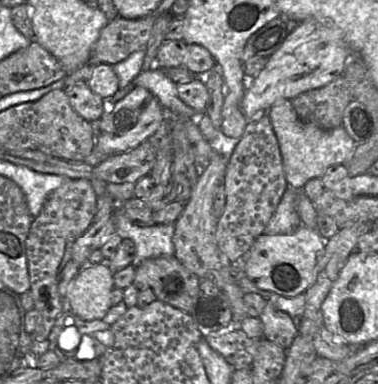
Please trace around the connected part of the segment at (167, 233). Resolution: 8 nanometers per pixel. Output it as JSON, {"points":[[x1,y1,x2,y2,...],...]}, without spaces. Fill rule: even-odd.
{"points":[[118,203,114,205,116,233,123,239,130,239,136,247,133,264,140,264,149,258,175,256,173,236,175,222,143,226,132,223]]}

